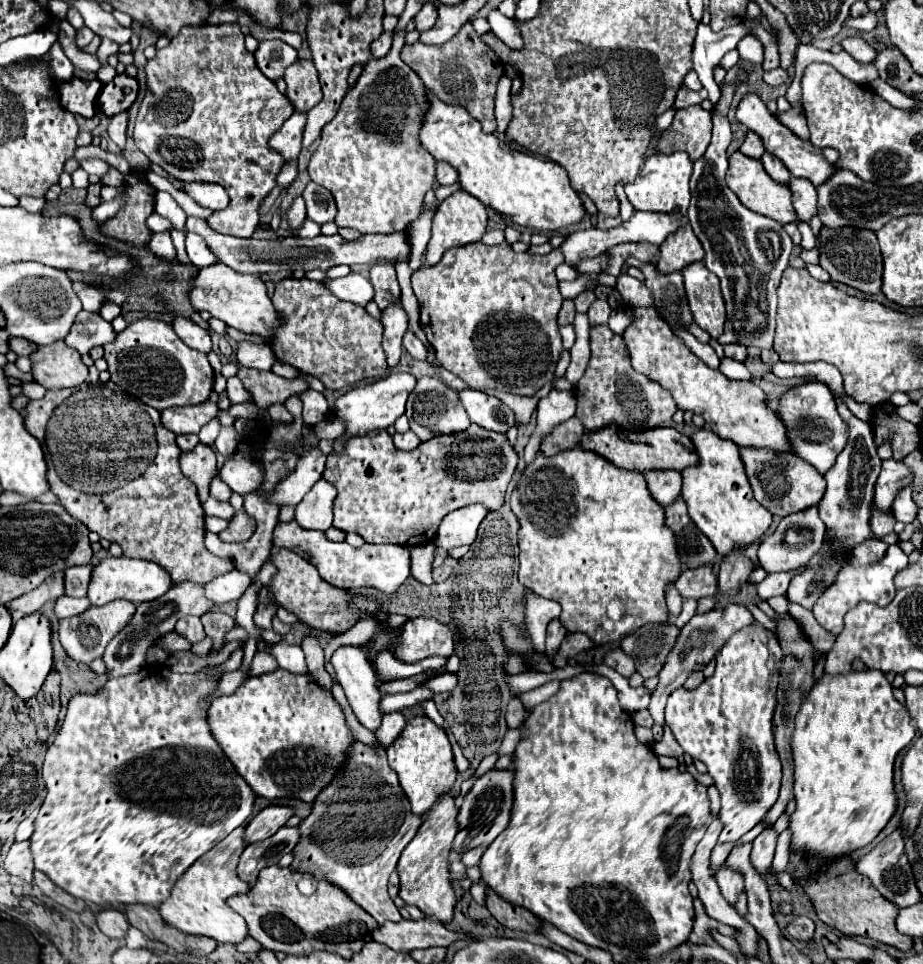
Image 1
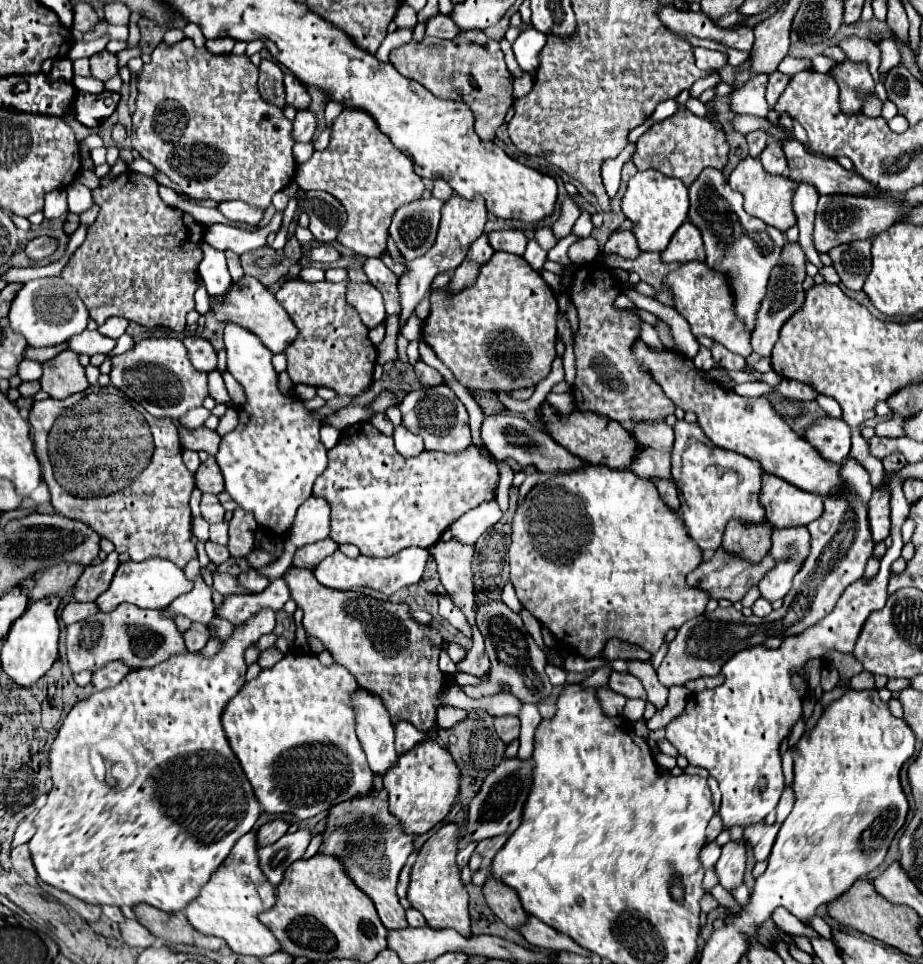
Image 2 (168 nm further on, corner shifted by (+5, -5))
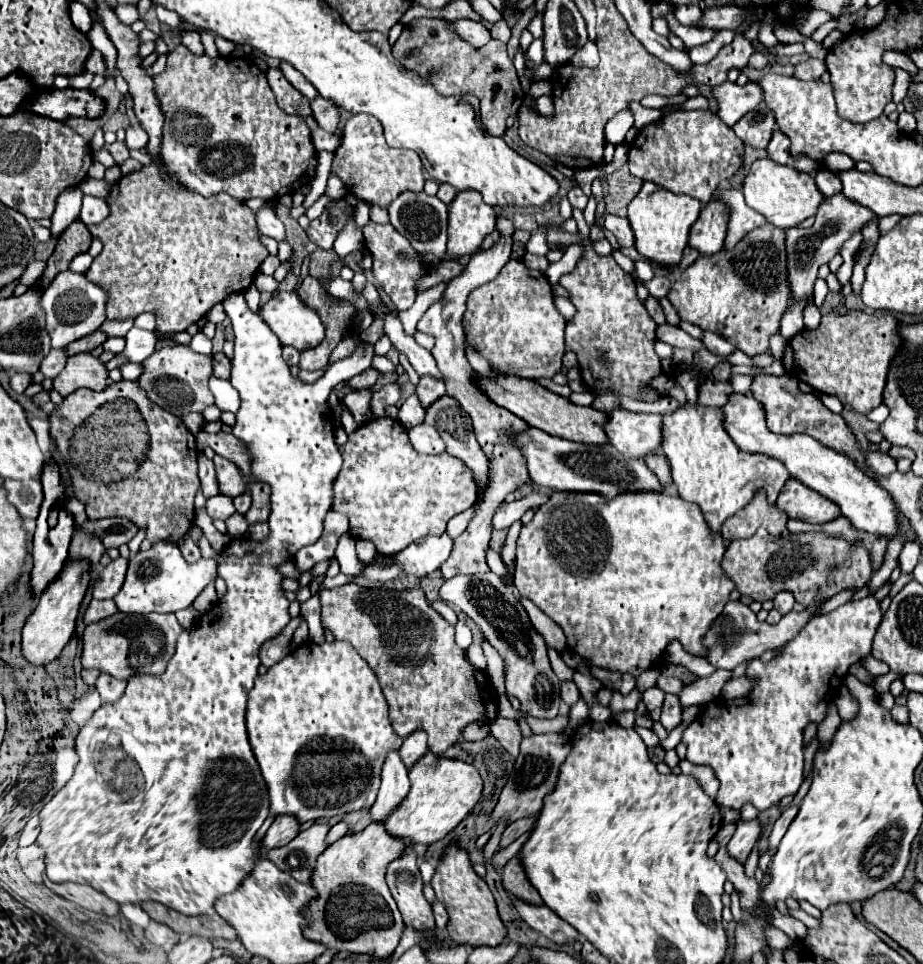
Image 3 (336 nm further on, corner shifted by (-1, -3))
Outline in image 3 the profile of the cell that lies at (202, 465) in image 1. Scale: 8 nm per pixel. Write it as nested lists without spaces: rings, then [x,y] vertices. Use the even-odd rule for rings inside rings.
[[[214,456],[214,466],[216,466],[216,478],[218,478],[218,488],[224,496],[238,496],[246,490],[246,484],[240,476],[240,470],[234,462],[228,462],[226,458]]]

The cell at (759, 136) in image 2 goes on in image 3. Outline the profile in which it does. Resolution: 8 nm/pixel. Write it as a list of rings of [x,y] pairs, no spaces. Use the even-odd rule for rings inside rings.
[[[760,104],[754,112],[748,112],[742,120],[738,120],[738,124],[734,124],[734,132],[744,144],[750,144],[754,148],[766,148],[774,126],[774,114],[766,104]]]

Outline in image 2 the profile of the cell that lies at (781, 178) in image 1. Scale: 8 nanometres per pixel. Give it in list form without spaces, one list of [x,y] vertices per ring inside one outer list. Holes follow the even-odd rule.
[[[770,138],[770,142],[766,144],[766,148],[760,154],[760,162],[762,162],[764,170],[770,174],[780,174],[780,176],[788,174],[788,164],[786,164],[786,156],[784,156],[780,140]]]

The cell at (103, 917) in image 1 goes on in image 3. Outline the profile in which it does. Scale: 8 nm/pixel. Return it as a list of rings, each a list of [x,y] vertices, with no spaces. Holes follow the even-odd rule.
[[[150,920],[150,924],[148,924],[148,928],[144,930],[144,934],[146,934],[146,938],[148,938],[152,944],[156,944],[156,946],[168,946],[168,944],[170,944],[170,948],[172,948],[172,946],[180,940],[178,934],[172,932],[166,924],[160,924],[160,922],[154,922],[154,920]]]

